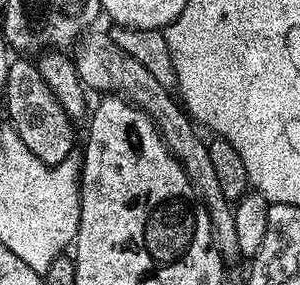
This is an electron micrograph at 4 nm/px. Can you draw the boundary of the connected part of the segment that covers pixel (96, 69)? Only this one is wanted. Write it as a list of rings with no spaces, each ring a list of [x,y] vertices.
[[[93,30],[82,36],[76,45],[75,63],[79,78],[84,82],[86,89],[93,91],[94,88],[97,94],[122,96],[130,104],[142,108],[149,115],[149,119],[165,139],[165,145],[183,166],[193,188],[205,201],[205,208],[209,211],[209,221],[213,227],[213,243],[216,244],[222,261],[230,262],[229,260],[238,259],[239,238],[235,235],[234,205],[225,197],[219,186],[215,165],[211,163],[208,143],[204,139],[201,141],[202,133],[195,127],[189,113],[185,111],[170,89],[159,86],[159,82],[155,82],[155,77],[140,62],[135,62],[131,54],[119,50],[119,46],[115,46],[112,35],[105,33],[104,36],[97,31]]]

